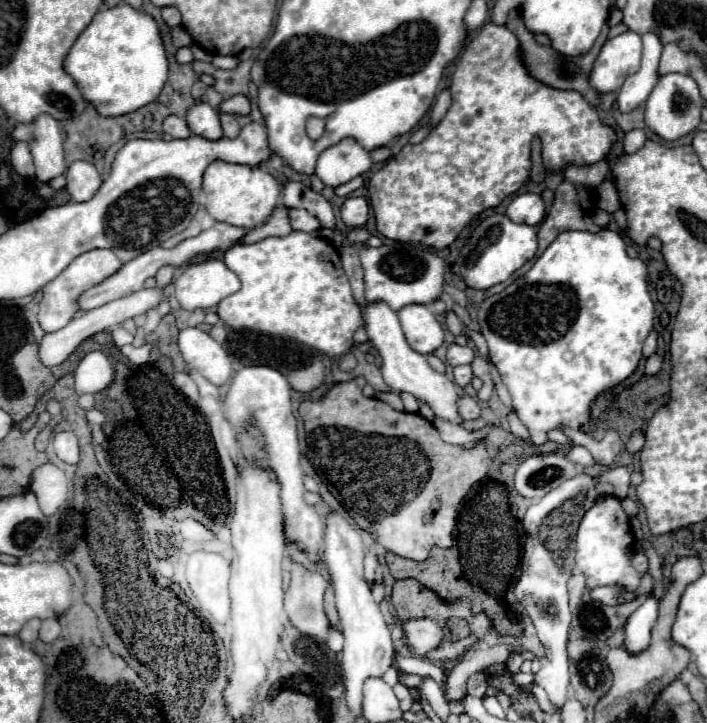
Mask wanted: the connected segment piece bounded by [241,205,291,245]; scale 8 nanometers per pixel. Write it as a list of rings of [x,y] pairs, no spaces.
[[[279,205],[279,207],[275,207],[275,211],[271,213],[271,217],[263,225],[247,231],[241,237],[241,243],[245,243],[245,245],[247,243],[257,243],[257,241],[261,241],[265,237],[283,237],[283,235],[289,235],[289,233],[291,233],[289,207]]]

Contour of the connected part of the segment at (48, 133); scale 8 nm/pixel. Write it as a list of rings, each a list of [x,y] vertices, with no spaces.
[[[49,115],[37,117],[33,121],[33,127],[35,139],[29,143],[29,149],[35,161],[35,177],[41,183],[49,183],[65,171],[63,131],[59,121]]]

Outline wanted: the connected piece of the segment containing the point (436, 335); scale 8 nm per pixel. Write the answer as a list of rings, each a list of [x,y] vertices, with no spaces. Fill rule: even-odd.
[[[407,305],[399,313],[401,327],[405,329],[405,337],[417,353],[433,353],[437,347],[441,347],[445,335],[435,319],[435,315],[429,311],[427,305]]]

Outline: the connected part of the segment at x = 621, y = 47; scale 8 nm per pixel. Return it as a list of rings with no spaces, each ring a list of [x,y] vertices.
[[[625,31],[601,47],[601,53],[593,67],[593,87],[599,93],[617,91],[623,81],[637,73],[641,65],[641,43],[639,35]]]

